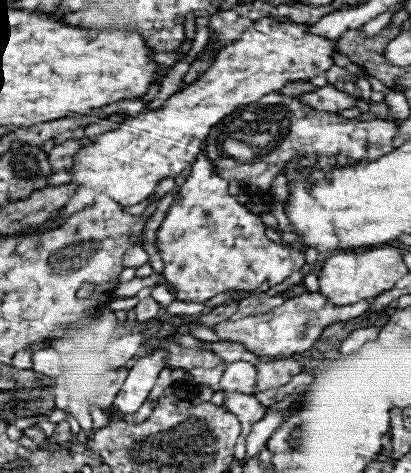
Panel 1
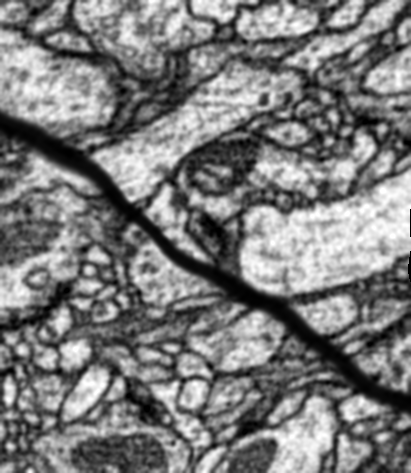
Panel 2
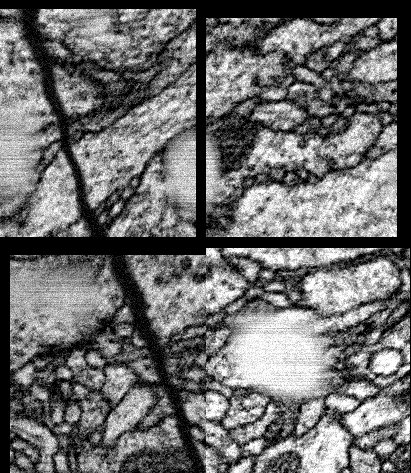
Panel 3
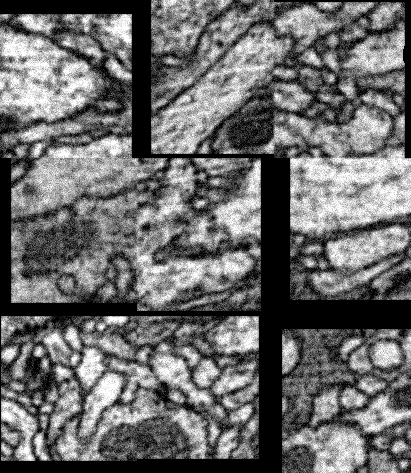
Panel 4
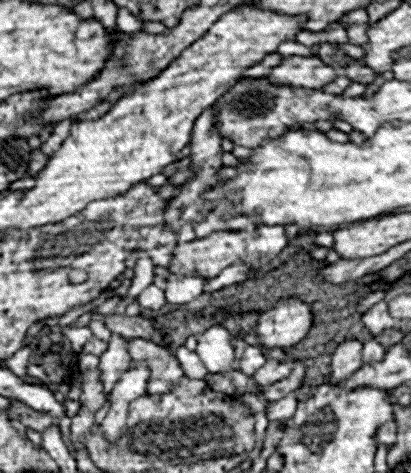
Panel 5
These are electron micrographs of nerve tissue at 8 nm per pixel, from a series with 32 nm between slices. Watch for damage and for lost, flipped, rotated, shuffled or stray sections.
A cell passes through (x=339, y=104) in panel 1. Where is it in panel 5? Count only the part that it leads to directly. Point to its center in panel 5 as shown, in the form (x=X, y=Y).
(x=310, y=73)

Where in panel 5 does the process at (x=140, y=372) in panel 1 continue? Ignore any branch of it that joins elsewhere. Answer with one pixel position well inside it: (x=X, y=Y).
(x=132, y=386)

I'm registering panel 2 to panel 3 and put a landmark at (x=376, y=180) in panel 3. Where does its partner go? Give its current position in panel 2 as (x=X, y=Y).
(x=366, y=212)

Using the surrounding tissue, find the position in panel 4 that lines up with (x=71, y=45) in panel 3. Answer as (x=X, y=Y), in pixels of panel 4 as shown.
(x=100, y=41)

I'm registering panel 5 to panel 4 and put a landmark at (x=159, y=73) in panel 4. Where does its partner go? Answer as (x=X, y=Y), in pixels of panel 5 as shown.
(x=149, y=42)

